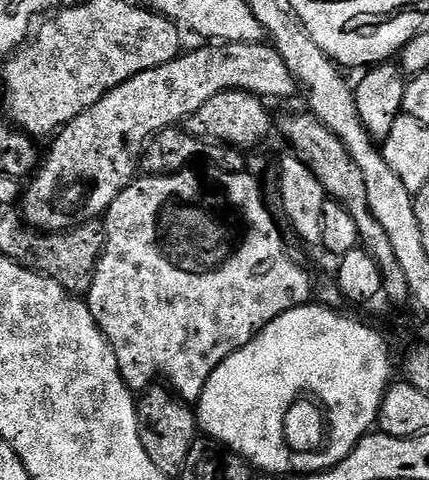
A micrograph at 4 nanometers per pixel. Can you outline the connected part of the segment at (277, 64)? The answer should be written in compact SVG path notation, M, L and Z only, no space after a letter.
M264 41L259 42L227 42L224 44L205 44L202 50L193 50L178 54L175 60L171 60L167 64L163 64L159 68L151 68L147 72L139 72L139 76L135 76L131 80L127 80L123 84L119 84L119 88L115 88L111 92L107 92L107 96L103 96L103 100L99 100L91 108L87 108L87 112L83 112L79 116L75 116L75 120L71 120L66 126L62 126L52 139L53 147L49 150L49 155L44 155L43 161L38 165L35 171L35 177L28 183L29 187L24 187L23 197L19 202L19 213L25 220L25 225L38 232L56 232L58 230L70 230L73 226L79 226L83 222L92 222L100 219L105 211L109 209L110 204L115 200L115 196L119 196L119 192L123 192L138 177L139 163L143 153L143 147L148 143L153 135L161 130L167 130L176 127L178 124L184 123L195 112L199 112L199 108L203 108L203 104L207 104L207 100L211 100L211 96L215 96L221 90L245 90L248 94L256 94L262 100L270 100L269 98L289 98L293 93L298 93L299 87L293 81L293 74L287 68L283 57L271 44Z

